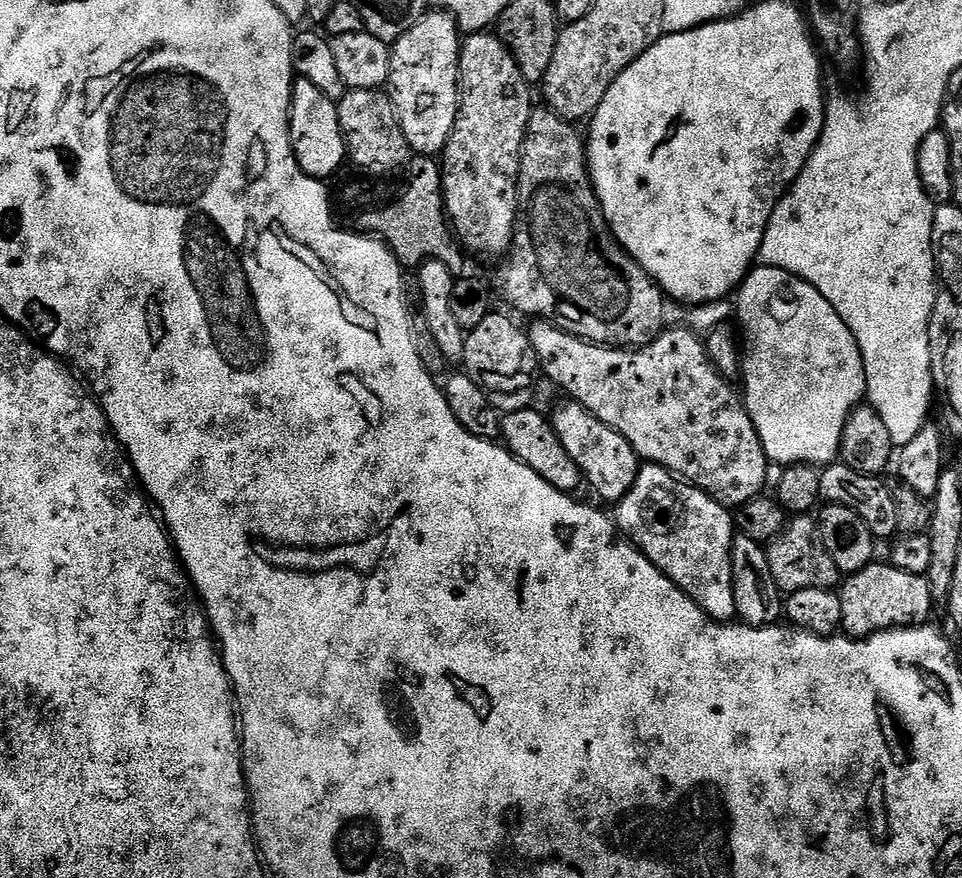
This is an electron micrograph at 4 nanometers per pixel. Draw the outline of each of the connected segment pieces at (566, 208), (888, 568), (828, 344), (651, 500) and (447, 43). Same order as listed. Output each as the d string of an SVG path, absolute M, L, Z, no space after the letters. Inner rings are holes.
M540 106L535 109L532 113L532 117L530 118L530 122L528 123L528 133L526 134L526 138L524 139L524 149L522 150L522 158L520 159L520 190L521 193L528 194L528 192L536 192L532 196L532 205L527 205L526 215L523 217L522 223L517 227L516 230L516 239L512 241L512 251L508 253L506 259L503 261L504 264L504 272L500 272L496 276L495 283L498 285L500 283L500 288L504 291L504 296L509 300L510 303L513 304L514 307L517 308L520 312L525 312L528 315L528 318L539 318L541 320L550 320L556 327L561 328L562 330L566 330L570 334L574 334L575 336L580 336L584 340L590 340L593 344L598 344L601 346L611 346L614 348L645 348L647 344L650 342L654 342L660 336L661 332L665 331L666 325L664 322L664 306L666 303L666 297L663 292L660 291L659 286L654 283L654 281L650 278L650 274L646 274L646 270L642 270L642 266L638 266L638 262L634 262L634 258L630 258L630 254L626 249L621 246L617 240L612 237L612 232L608 228L608 223L606 222L606 218L602 214L602 206L598 202L598 198L596 197L596 191L592 189L592 176L588 173L588 150L586 147L585 137L582 135L581 129L580 132L575 123L571 120L564 120L557 112L553 112L551 108L547 106Z
M891 562L867 564L861 572L851 573L839 589L842 602L842 628L853 638L867 638L891 628L914 628L929 623L934 597L927 575L907 573Z
M763 266L753 267L752 271L744 277L744 283L740 285L734 296L734 316L737 321L740 319L741 329L739 328L739 331L742 333L742 381L744 380L742 399L744 405L748 407L748 413L758 430L758 438L762 442L769 461L785 466L790 464L827 466L833 463L839 457L840 443L843 440L843 432L848 420L851 418L852 412L861 406L868 390L860 347L854 334L850 334L846 322L842 322L842 318L838 318L834 306L830 306L830 302L826 302L826 298L822 298L822 294L818 294L818 290L814 286L810 286L810 282L806 282L781 268L765 268Z
M645 463L640 469L634 486L615 505L614 523L631 543L640 549L649 562L666 578L676 583L696 605L712 620L732 622L737 619L734 600L734 574L732 573L732 540L738 535L734 516L710 494L689 484L674 472L667 472L662 466Z
M428 10L391 45L388 84L406 142L413 153L439 157L460 113L460 49L462 33L456 19L443 10Z

